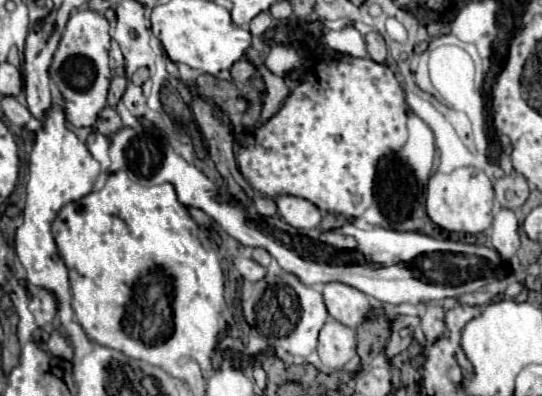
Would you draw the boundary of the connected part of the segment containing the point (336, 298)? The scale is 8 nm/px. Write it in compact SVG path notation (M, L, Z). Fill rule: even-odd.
M329 282L323 286L323 298L329 314L349 326L349 328L359 328L367 316L373 310L373 304L367 294L359 292L357 288L351 288L341 282Z

